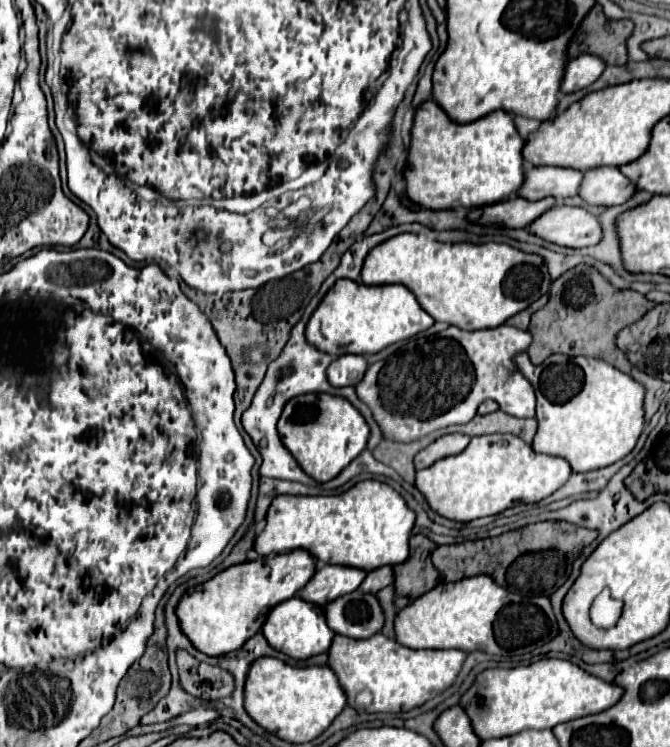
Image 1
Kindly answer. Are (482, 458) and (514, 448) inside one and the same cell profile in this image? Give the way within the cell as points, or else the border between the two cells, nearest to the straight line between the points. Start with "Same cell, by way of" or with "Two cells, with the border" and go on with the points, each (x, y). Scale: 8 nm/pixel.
Same cell, by way of (496, 452)

